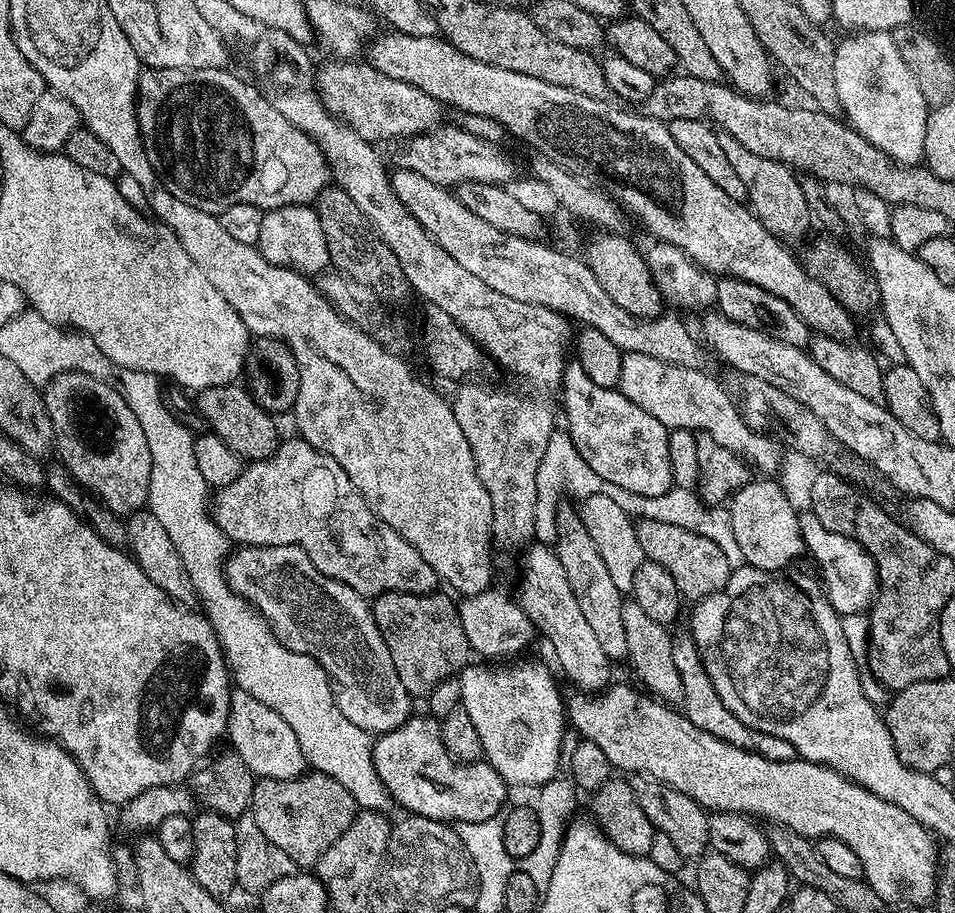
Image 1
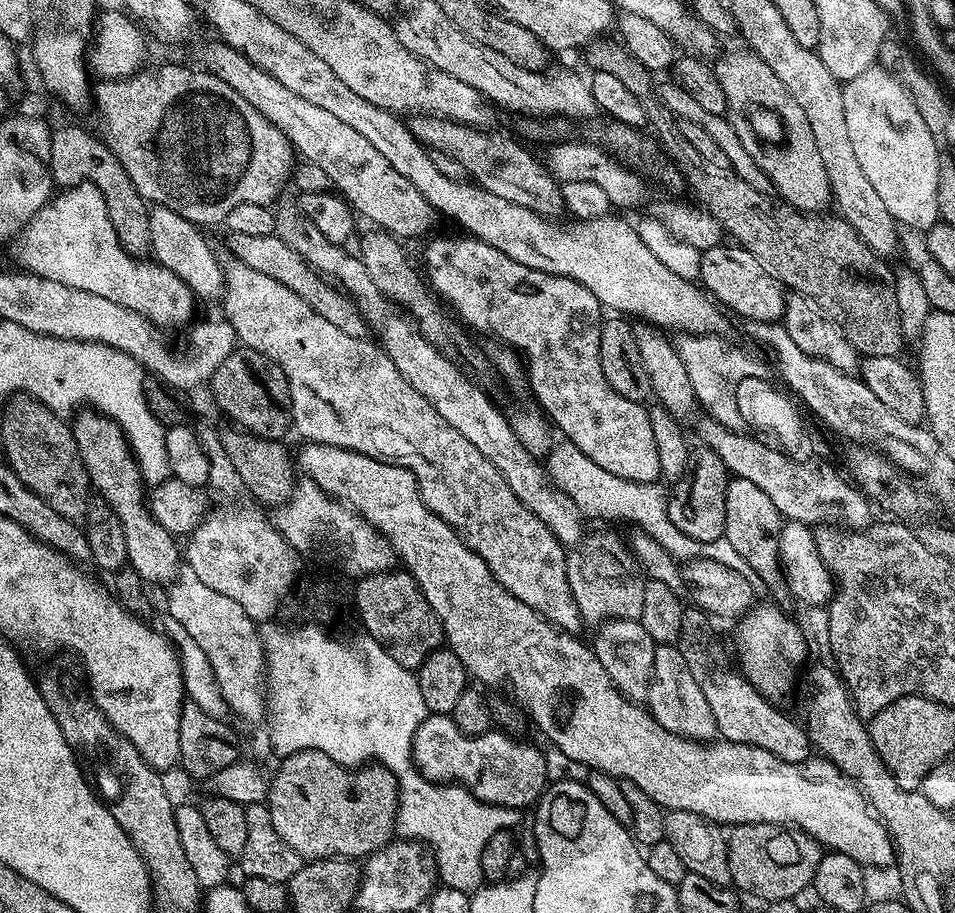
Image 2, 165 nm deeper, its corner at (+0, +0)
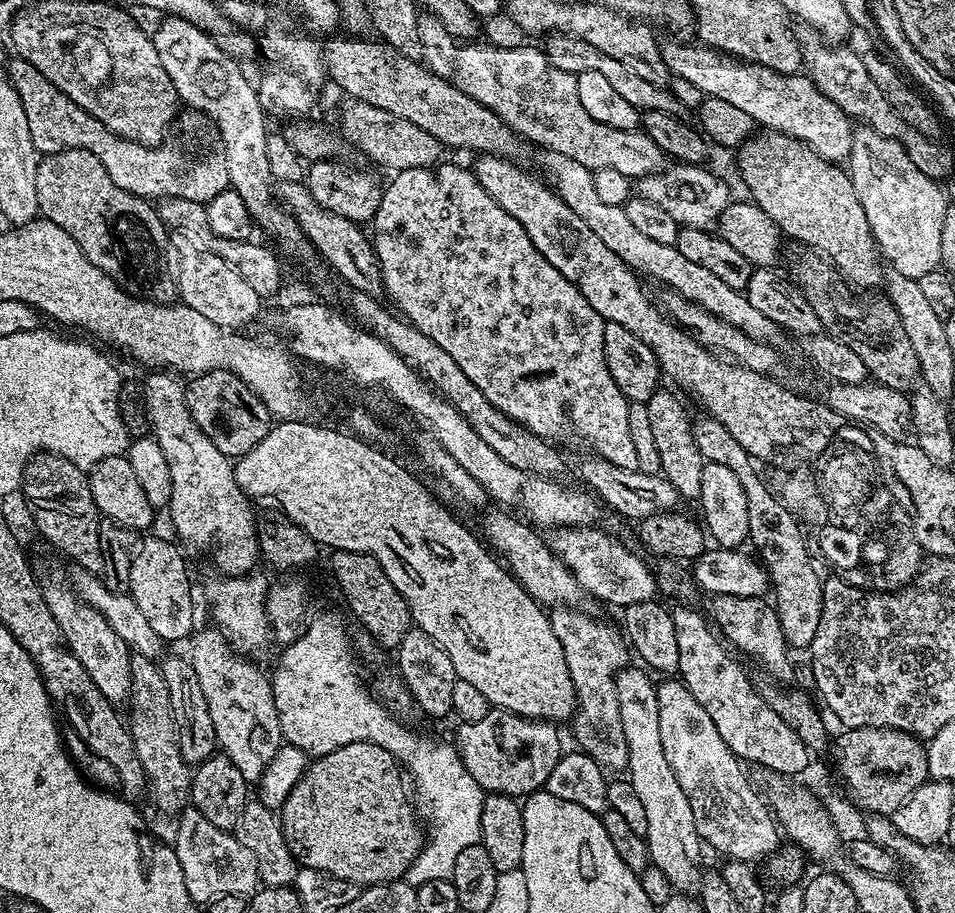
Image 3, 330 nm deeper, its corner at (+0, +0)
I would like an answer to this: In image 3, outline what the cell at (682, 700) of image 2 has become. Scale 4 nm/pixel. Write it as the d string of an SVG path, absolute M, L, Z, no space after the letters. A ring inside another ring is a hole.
M664 678L656 684L658 698L658 727L662 733L662 750L670 761L670 770L678 778L678 786L694 810L694 826L701 841L728 860L763 861L782 844L778 827L765 797L748 781L745 765L722 742L718 726L710 714L702 710L698 698L690 694L684 681Z

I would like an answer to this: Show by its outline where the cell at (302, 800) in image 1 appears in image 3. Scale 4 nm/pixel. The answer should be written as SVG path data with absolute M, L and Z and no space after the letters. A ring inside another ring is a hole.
M350 742L350 746L342 746L333 752L323 753L309 763L308 769L298 778L294 790L290 790L290 798L286 798L284 805L278 809L280 824L284 828L284 837L290 846L290 850L296 855L297 861L305 868L313 868L323 872L325 876L333 876L339 880L345 880L357 886L369 886L375 884L388 884L392 881L399 881L407 877L408 868L418 858L421 848L426 843L426 832L418 819L417 809L414 807L413 797L410 795L410 788L404 785L405 773L402 771L400 761L395 760L386 750L377 744L370 742Z

